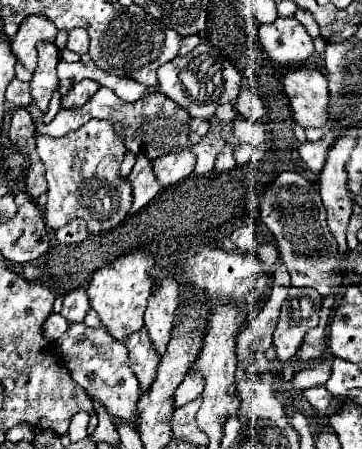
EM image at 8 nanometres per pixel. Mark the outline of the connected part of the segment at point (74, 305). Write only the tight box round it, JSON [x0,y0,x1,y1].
[61,288,91,322]

